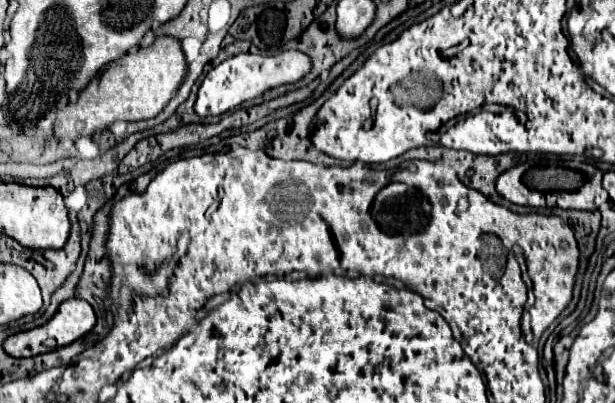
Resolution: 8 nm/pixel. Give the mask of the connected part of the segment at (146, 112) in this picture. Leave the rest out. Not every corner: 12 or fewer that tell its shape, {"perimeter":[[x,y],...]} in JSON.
{"perimeter":[[156,37],[56,111],[58,139],[156,117],[182,83],[180,41]]}

